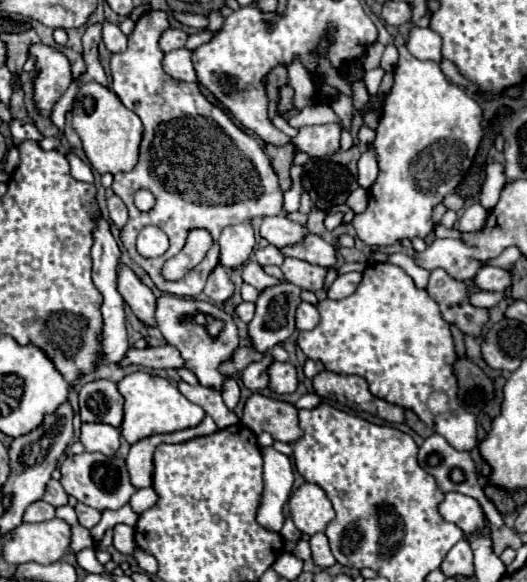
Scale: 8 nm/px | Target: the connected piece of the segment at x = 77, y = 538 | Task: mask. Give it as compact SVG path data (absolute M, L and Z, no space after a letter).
M80 524L72 526L70 550L72 550L72 552L80 552L80 550L84 550L84 548L92 548L92 546L94 546L94 542L92 542L92 538L90 538L90 530L84 528L84 526L80 526Z

